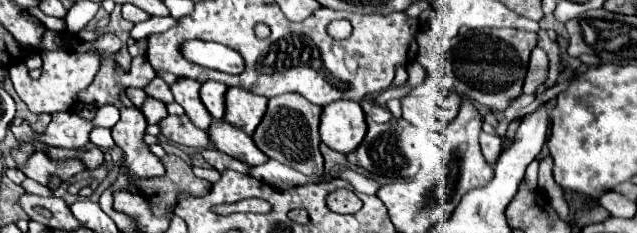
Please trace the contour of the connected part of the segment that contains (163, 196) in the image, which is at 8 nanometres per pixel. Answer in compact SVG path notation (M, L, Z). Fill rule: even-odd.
M165 155L164 166L166 173L163 178L141 182L145 198L153 204L153 212L157 216L167 214L167 210L173 206L173 202L177 198L177 192L181 192L181 190L187 190L193 196L205 196L209 192L211 184L207 180L197 178L193 174L191 166L187 162L183 162L179 156Z

